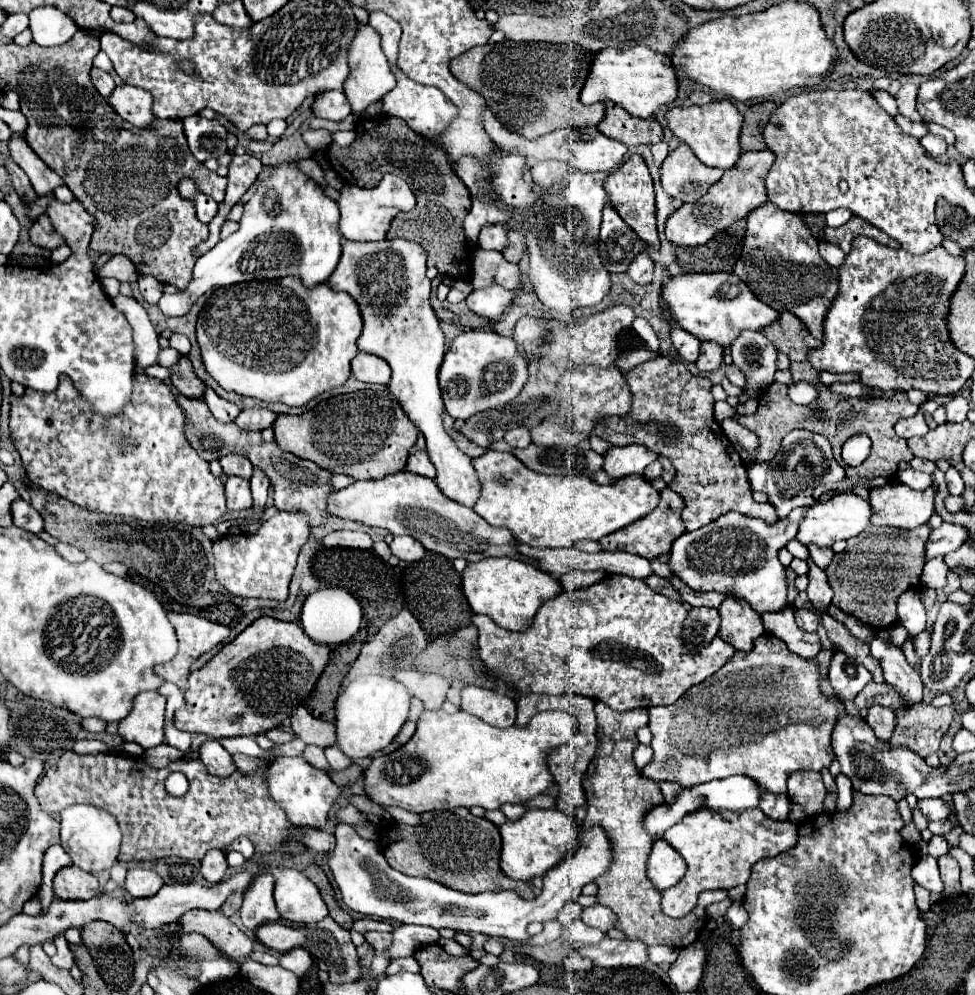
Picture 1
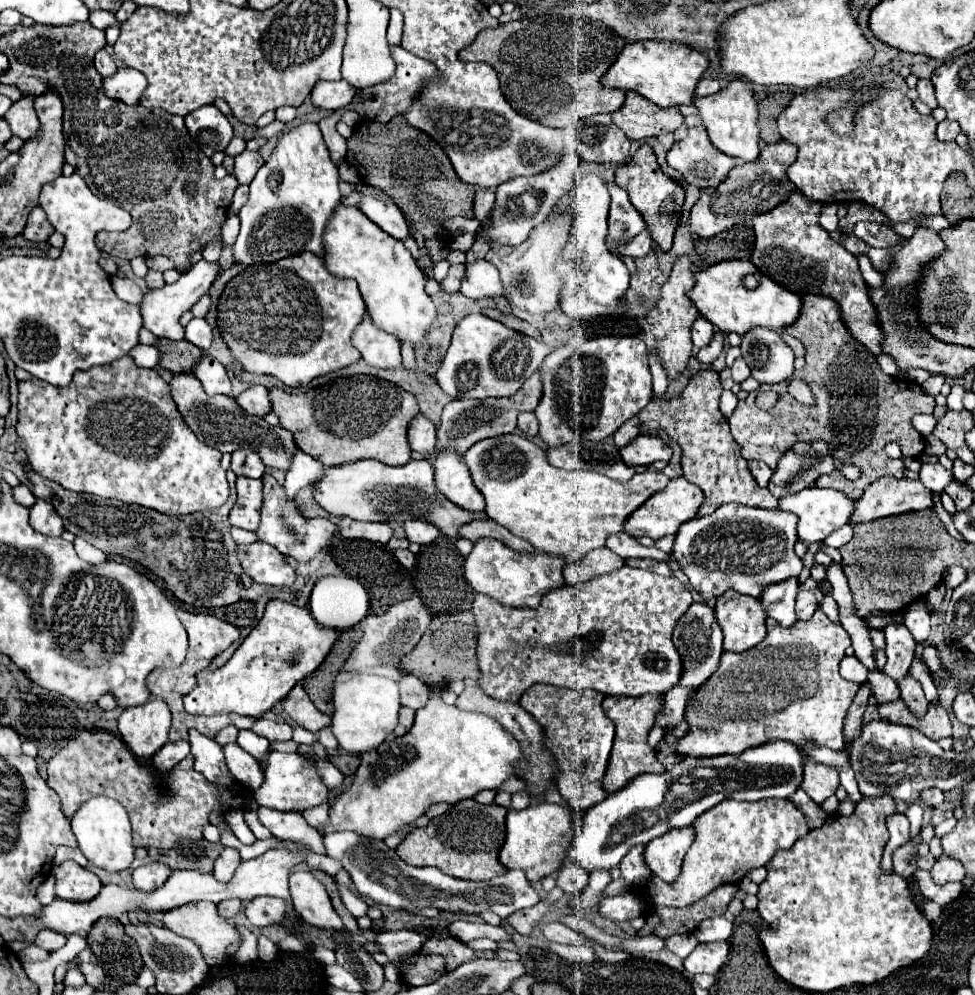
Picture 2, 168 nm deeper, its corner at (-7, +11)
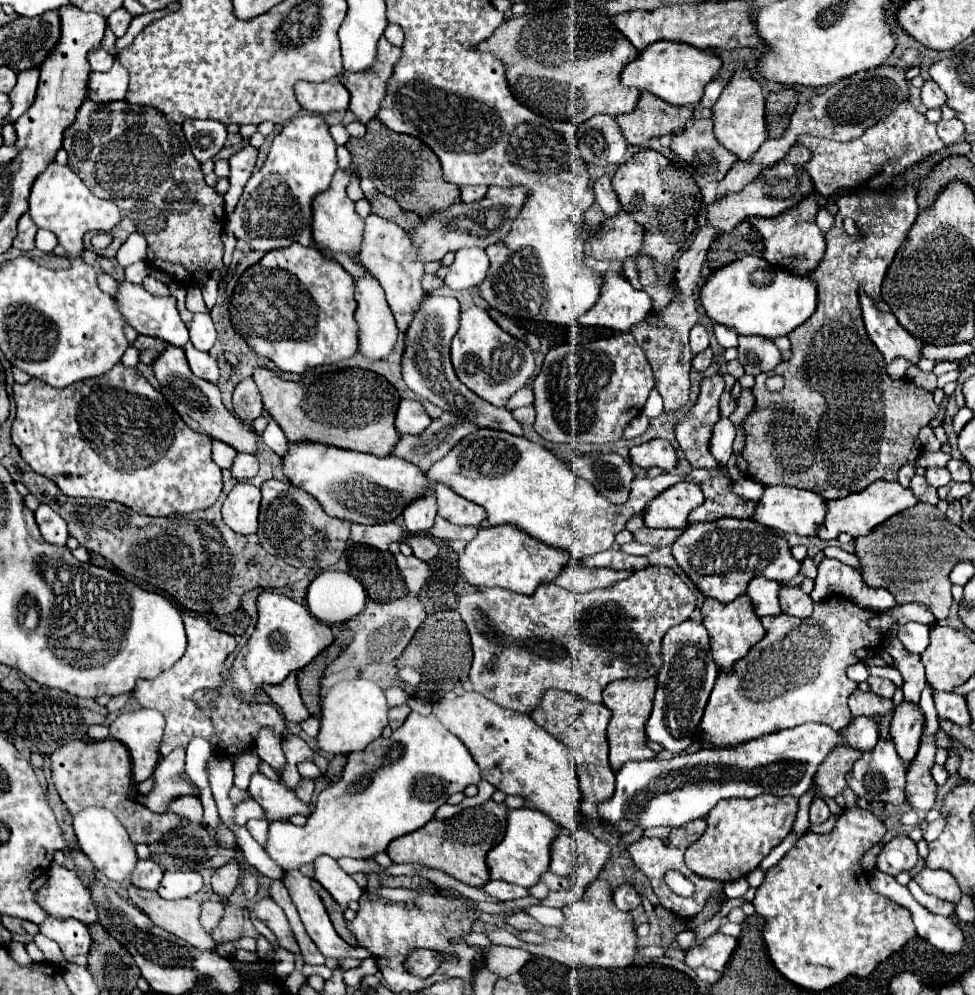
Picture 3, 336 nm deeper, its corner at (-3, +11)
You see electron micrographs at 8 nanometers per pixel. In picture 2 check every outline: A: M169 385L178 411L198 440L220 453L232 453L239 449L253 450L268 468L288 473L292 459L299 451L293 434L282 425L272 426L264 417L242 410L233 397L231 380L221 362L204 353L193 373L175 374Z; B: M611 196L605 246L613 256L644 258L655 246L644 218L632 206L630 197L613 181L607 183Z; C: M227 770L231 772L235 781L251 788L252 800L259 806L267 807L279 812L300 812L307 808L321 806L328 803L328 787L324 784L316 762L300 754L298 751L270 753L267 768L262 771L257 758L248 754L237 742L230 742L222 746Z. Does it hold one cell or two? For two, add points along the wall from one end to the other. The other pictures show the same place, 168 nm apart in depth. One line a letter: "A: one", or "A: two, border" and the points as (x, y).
A: two, border (193, 373), (208, 394), (224, 394), (232, 397)
B: two, border (646, 229), (618, 248), (617, 251), (621, 256)
C: two, border (265, 771), (261, 784), (252, 792)

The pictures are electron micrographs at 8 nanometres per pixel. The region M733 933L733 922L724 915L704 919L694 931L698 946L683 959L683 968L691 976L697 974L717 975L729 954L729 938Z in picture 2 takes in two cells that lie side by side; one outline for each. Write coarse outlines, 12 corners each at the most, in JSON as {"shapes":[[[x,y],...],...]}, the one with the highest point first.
{"shapes":[[[724,915],[704,919],[694,931],[698,943],[727,940],[733,922]],[[729,941],[698,943],[683,959],[691,976],[717,975]]]}

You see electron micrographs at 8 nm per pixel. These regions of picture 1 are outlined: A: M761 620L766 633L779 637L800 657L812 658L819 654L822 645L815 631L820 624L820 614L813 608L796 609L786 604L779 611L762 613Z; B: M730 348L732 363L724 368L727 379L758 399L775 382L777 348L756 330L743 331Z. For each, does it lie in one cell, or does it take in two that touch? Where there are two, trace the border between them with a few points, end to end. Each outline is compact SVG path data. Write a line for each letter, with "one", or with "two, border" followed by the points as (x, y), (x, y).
A: two, border (794, 608), (794, 622), (804, 630), (814, 632)
B: two, border (732, 363), (740, 370), (745, 379), (743, 386)

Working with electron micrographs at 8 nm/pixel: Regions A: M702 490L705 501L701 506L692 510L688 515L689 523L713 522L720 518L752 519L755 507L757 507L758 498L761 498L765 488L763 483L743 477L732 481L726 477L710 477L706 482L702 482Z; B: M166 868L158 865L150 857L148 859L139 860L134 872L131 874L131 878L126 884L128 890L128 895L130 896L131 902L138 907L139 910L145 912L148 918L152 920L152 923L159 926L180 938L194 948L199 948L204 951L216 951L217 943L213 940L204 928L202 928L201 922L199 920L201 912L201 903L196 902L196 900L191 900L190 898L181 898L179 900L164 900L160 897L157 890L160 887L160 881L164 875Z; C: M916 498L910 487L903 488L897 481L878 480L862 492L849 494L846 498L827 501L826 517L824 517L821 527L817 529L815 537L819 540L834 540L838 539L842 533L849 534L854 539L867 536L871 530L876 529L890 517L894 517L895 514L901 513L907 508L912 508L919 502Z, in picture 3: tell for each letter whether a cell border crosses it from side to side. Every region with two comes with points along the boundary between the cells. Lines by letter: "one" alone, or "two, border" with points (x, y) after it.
A: two, border (733, 481), (730, 484), (730, 489), (734, 493), (746, 500), (756, 501)
B: two, border (128, 883), (130, 882), (141, 889), (156, 891)
C: one

